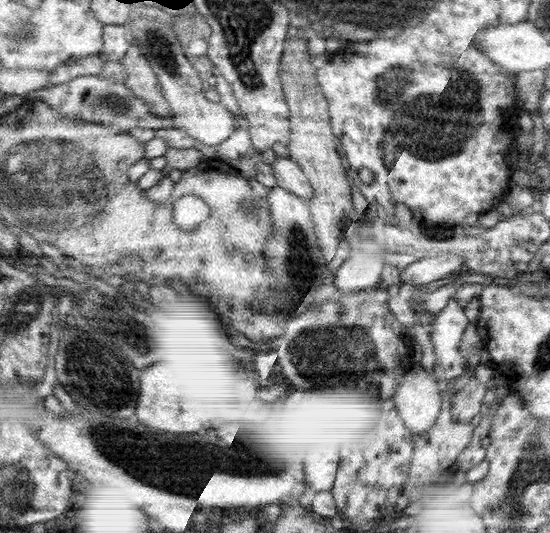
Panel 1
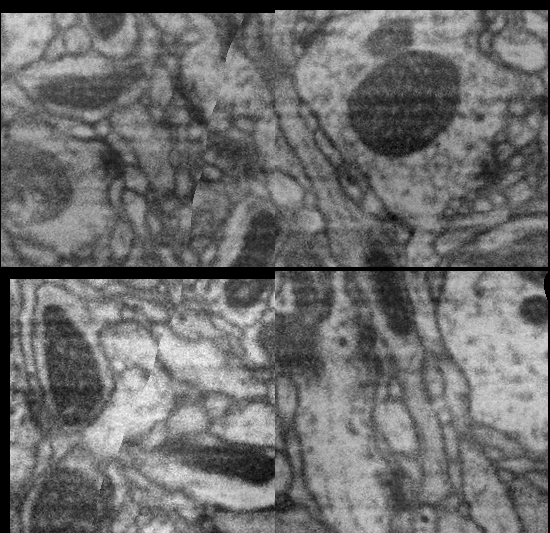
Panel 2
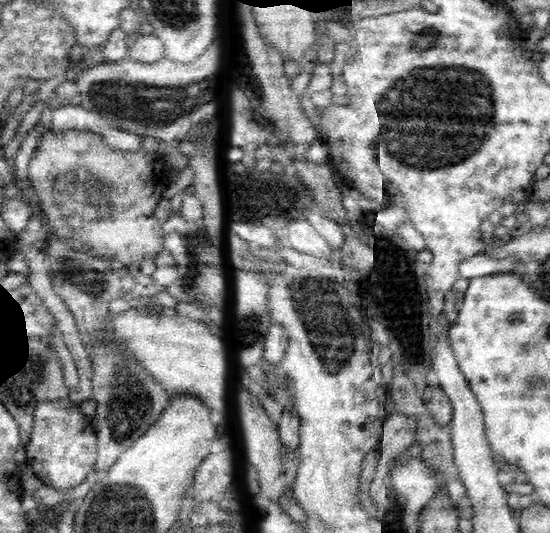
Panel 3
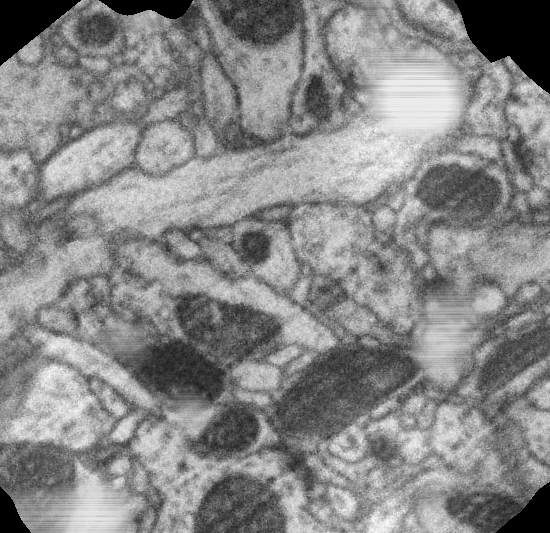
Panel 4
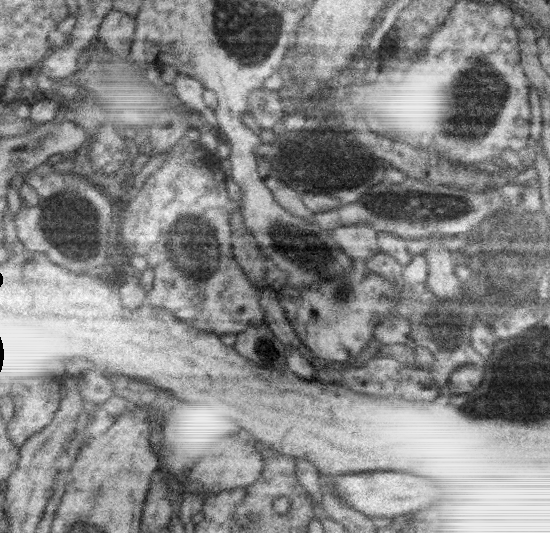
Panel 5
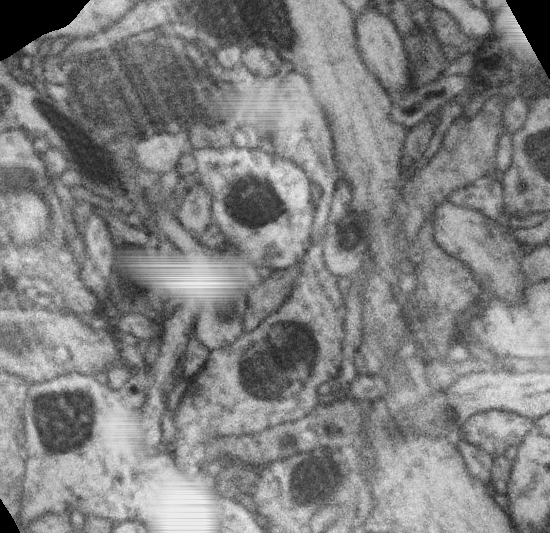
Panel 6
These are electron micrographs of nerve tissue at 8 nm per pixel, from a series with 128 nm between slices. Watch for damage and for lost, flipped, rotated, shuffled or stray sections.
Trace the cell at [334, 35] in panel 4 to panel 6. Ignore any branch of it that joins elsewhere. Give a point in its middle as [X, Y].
[495, 430]

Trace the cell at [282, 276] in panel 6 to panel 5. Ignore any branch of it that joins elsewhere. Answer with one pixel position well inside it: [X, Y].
[247, 254]

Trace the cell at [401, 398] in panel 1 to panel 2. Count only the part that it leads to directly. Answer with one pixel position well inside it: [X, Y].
[393, 420]

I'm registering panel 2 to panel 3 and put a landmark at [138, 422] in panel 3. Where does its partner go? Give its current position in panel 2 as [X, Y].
[85, 412]

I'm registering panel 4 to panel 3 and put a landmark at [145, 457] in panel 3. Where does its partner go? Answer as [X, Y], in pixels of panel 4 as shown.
[283, 83]

